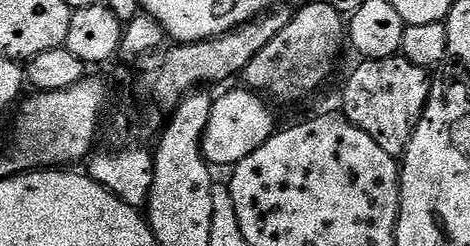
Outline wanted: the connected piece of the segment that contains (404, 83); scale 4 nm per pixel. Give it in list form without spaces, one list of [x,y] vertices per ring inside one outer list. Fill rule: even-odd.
[[[400,54],[392,55],[390,59],[367,59],[358,64],[341,91],[344,118],[363,129],[383,153],[404,156],[429,100],[430,72]]]

